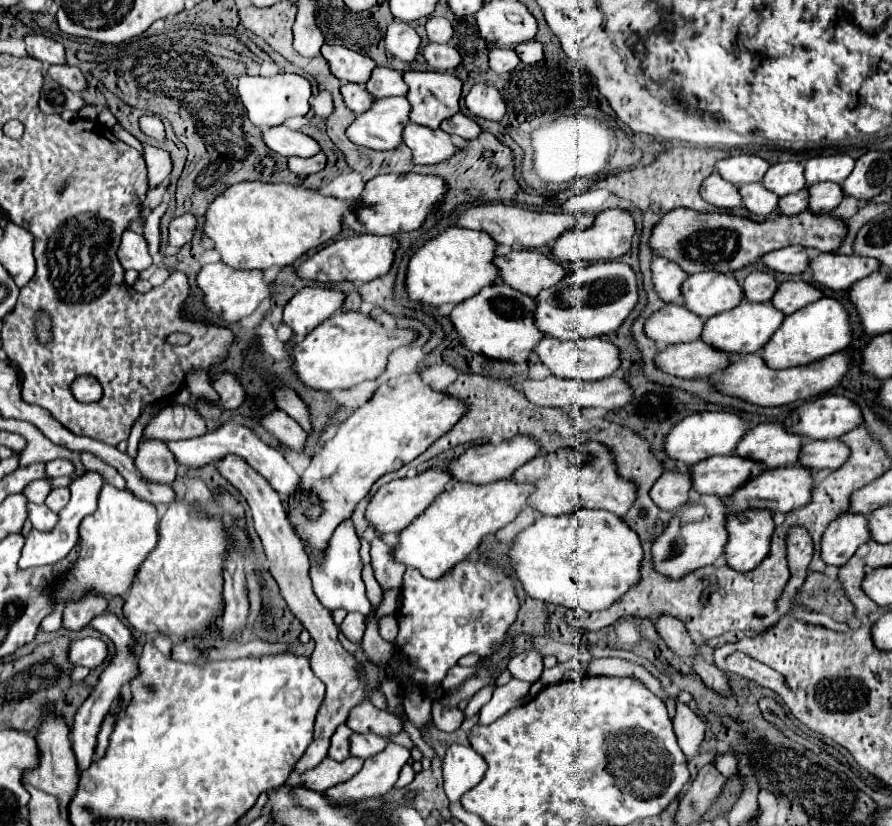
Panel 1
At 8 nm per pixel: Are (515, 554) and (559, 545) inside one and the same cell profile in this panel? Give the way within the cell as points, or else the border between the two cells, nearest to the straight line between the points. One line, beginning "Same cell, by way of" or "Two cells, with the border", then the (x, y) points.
Same cell, by way of (537, 542)

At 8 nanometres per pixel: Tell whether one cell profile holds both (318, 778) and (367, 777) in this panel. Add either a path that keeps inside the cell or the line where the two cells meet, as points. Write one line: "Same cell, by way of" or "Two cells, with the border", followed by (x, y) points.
Two cells, with the border (323, 793), (328, 788), (342, 782), (347, 782), (352, 776), (355, 776), (362, 769), (364, 759)

